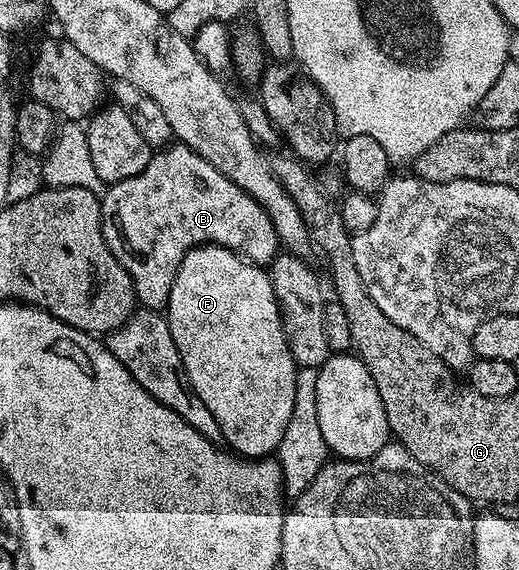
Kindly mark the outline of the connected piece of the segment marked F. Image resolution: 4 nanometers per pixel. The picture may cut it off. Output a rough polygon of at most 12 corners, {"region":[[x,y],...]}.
{"region":[[184,255],[164,316],[246,459],[277,454],[299,367],[269,272]]}

